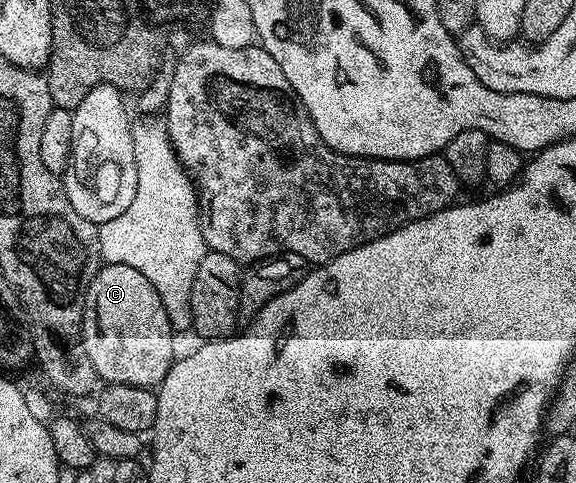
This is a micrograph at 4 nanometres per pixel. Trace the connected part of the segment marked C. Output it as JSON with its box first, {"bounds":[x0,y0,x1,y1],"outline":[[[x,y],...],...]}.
{"bounds":[81,264,177,390],"outline":[[[100,264],[83,300],[81,336],[89,360],[103,383],[154,390],[177,360],[177,334],[171,328],[169,315],[165,315],[165,303],[161,303],[153,283],[137,267]]]}

